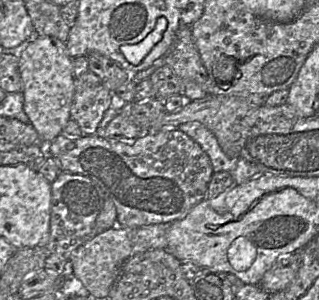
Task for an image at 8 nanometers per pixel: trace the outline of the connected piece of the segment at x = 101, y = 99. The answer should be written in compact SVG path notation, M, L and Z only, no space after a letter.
M86 71L75 79L75 93L70 114L83 135L96 134L104 113L114 106L114 95L93 72Z

